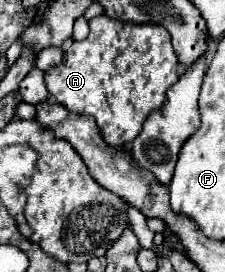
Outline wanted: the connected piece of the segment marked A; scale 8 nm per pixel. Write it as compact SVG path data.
M98 16L98 18L92 18L92 20L90 20L90 34L88 34L88 38L82 40L82 42L74 42L74 52L68 50L68 52L64 54L62 64L56 66L56 68L52 68L50 72L46 72L44 82L46 82L48 92L54 96L54 100L56 100L58 104L62 104L64 108L68 108L70 112L76 112L76 114L90 114L90 116L94 116L94 118L96 118L96 124L98 124L98 128L100 128L100 132L102 132L102 136L104 136L104 142L106 142L108 146L122 146L124 142L132 142L132 140L142 132L142 124L144 124L144 120L148 118L148 114L164 104L164 100L166 100L166 90L168 90L172 84L178 82L178 58L176 58L176 54L174 54L174 50L172 50L170 34L168 34L168 30L166 30L164 26L158 26L158 24L130 24L130 22L112 20L112 18L108 18L108 16Z

